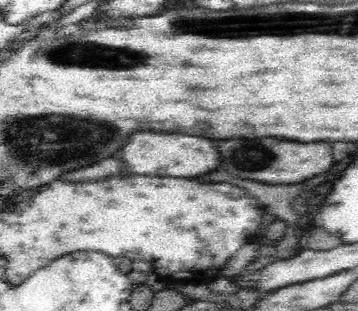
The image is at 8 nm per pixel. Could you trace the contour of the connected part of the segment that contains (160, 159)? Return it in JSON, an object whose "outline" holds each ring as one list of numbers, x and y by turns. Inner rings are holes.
{"outline":[[134,133,130,145,124,147,124,159,130,163,132,173,160,175,160,177,202,177,214,173,222,165,220,151,204,137,194,135,168,135,168,133]]}

